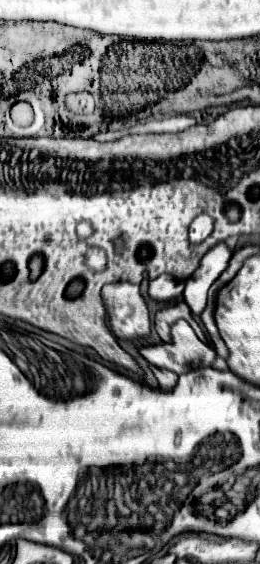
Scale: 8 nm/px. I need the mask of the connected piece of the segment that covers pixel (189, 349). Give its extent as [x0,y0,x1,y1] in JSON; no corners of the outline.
[141,320,215,374]

